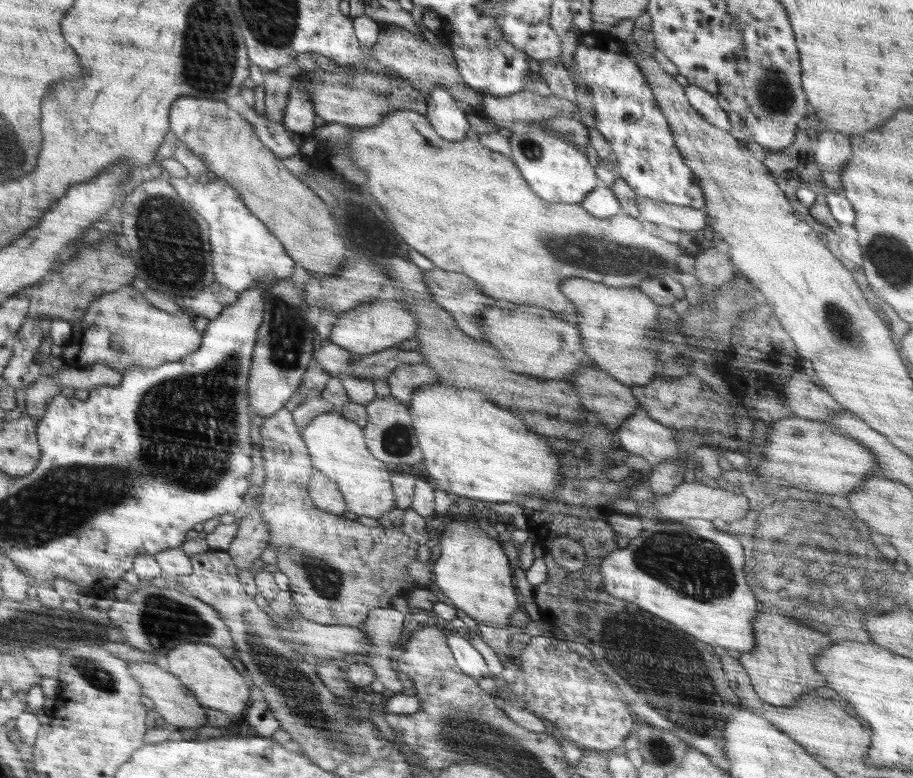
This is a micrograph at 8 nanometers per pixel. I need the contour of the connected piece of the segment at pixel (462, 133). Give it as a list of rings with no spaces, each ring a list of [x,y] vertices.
[[[440,87],[427,92],[426,105],[427,112],[424,116],[443,139],[454,142],[472,135],[465,107],[446,89]]]

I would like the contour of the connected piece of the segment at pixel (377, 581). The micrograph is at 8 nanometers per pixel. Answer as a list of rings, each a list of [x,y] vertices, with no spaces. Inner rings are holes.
[[[286,407],[264,419],[259,433],[266,480],[256,500],[262,519],[270,529],[268,547],[276,553],[278,570],[290,580],[289,592],[292,593],[299,614],[323,625],[359,626],[371,610],[392,606],[390,600],[394,596],[404,597],[407,592],[416,589],[429,590],[430,582],[420,584],[407,571],[408,565],[418,559],[419,545],[400,530],[398,522],[390,528],[382,525],[369,528],[355,521],[354,516],[332,514],[313,503],[307,486],[314,468],[300,431],[292,419],[291,411]]]

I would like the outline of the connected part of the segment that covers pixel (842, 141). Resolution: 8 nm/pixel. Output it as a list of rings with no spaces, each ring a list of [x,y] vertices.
[[[827,129],[818,135],[816,148],[814,147],[814,160],[820,170],[839,172],[850,158],[852,146],[848,136]]]

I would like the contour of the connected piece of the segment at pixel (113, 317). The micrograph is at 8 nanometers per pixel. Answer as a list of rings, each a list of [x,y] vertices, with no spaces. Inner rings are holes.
[[[130,286],[103,294],[90,304],[86,316],[76,324],[71,339],[62,347],[65,367],[86,369],[103,362],[124,374],[130,366],[156,368],[166,360],[179,361],[198,350],[203,333],[195,329],[186,314],[181,311],[172,316],[158,310],[146,302],[143,290]]]

